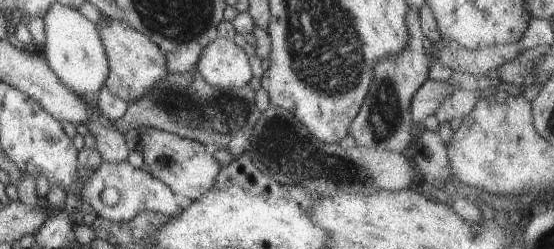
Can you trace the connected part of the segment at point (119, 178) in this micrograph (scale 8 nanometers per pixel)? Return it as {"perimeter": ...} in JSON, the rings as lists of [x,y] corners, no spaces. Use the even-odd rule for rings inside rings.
{"perimeter":[[[127,160],[119,161],[119,163],[101,161],[95,169],[89,169],[81,183],[81,199],[83,199],[82,203],[91,205],[97,211],[98,218],[109,219],[116,223],[131,219],[140,212],[159,213],[170,218],[181,213],[181,209],[183,209],[180,198],[176,197],[161,181],[140,169],[133,169]],[[107,188],[117,191],[117,203],[105,205],[101,201],[101,191]]]}

